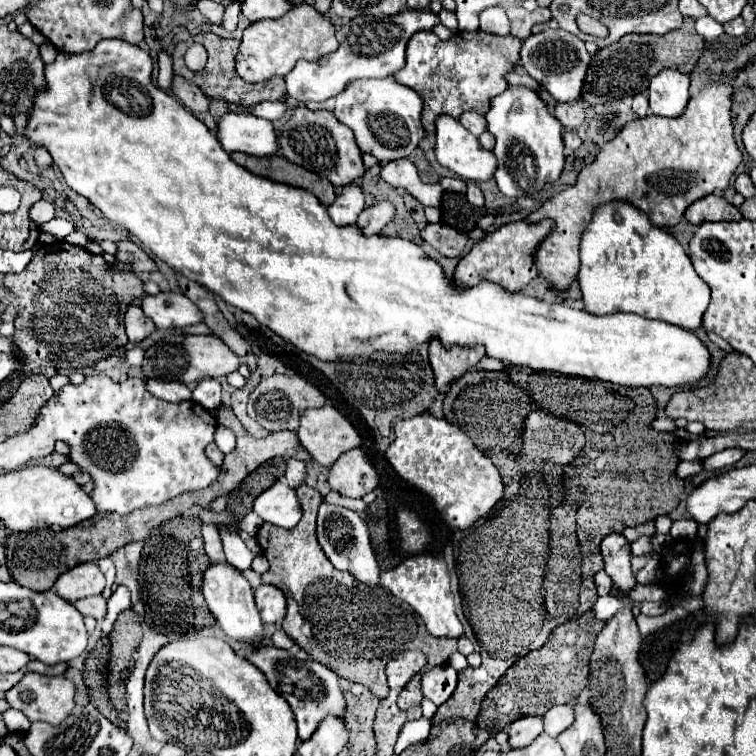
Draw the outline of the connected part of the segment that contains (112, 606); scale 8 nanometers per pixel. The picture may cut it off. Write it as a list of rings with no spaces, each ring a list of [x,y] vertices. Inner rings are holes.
[[[120,585],[107,602],[107,616],[101,626],[103,634],[109,634],[109,623],[114,623],[116,616],[130,607],[132,607],[130,590],[127,586]]]

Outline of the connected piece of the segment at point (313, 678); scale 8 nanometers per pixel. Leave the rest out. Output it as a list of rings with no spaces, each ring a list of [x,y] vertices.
[[[268,643],[254,647],[246,659],[252,665],[256,665],[266,675],[270,687],[288,701],[288,705],[294,711],[296,723],[298,723],[298,737],[302,741],[314,733],[314,729],[318,727],[322,717],[326,717],[328,713],[344,715],[344,697],[342,697],[338,675],[332,673],[322,663],[294,659],[286,649],[278,649]]]

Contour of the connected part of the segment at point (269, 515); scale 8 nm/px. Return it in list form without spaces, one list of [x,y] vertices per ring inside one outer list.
[[[280,481],[254,499],[254,513],[264,521],[284,529],[298,525],[302,517],[296,491]]]

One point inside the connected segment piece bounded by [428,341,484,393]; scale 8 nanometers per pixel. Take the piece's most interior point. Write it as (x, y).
(448, 366)

